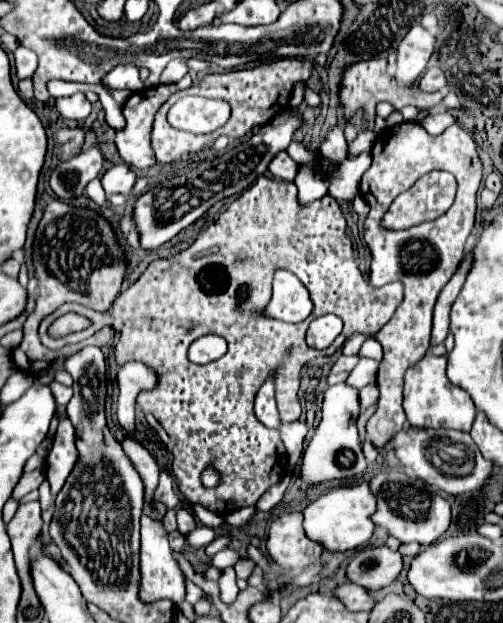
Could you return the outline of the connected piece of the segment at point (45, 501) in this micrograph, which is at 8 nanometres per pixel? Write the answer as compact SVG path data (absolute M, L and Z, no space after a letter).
M44 481L38 491L40 491L40 505L42 511L52 509L52 507L54 507L54 499L52 499L52 493L50 493L50 485Z

